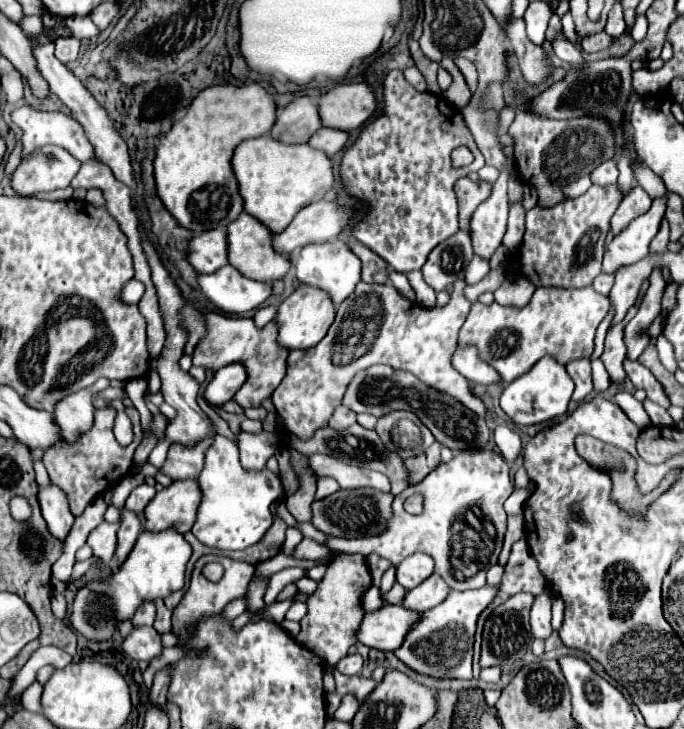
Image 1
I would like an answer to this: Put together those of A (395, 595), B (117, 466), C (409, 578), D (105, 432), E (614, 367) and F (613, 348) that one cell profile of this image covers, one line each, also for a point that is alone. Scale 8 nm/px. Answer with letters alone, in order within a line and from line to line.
A
B D
C
E F

